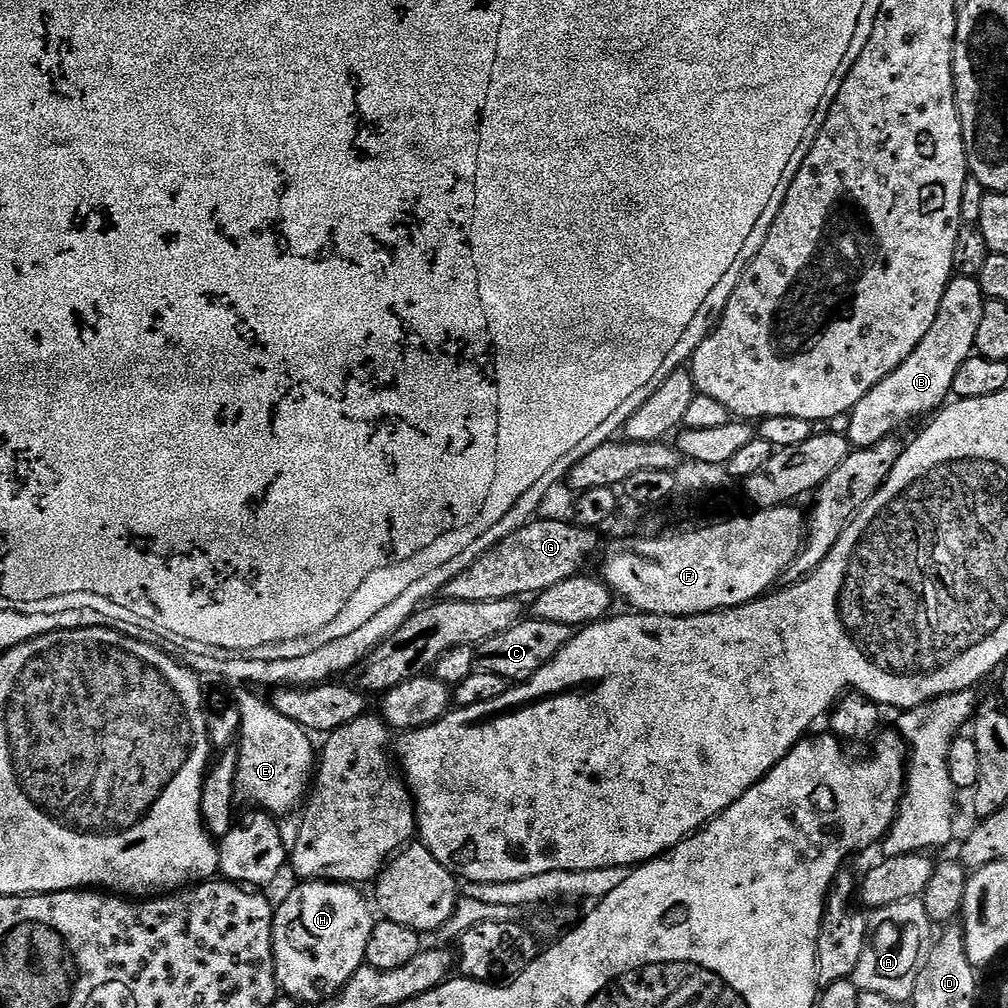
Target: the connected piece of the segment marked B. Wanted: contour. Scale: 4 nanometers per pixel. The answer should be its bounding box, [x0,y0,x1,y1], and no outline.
[846,275,985,449]

